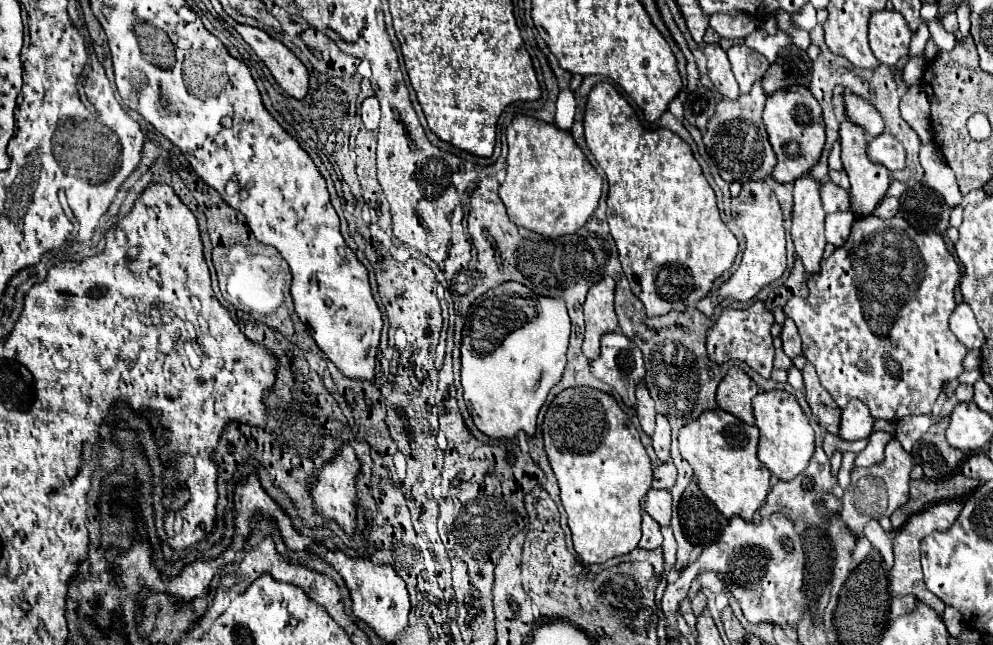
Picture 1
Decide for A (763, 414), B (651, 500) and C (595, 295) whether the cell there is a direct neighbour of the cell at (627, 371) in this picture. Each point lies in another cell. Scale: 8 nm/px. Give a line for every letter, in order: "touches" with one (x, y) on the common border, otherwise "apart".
A: apart
B: apart
C: touches (600, 343)

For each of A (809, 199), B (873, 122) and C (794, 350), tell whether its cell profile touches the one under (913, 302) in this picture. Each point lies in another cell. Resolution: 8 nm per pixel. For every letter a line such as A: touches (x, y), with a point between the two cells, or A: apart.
A: touches (820, 269)
B: apart
C: touches (797, 332)

